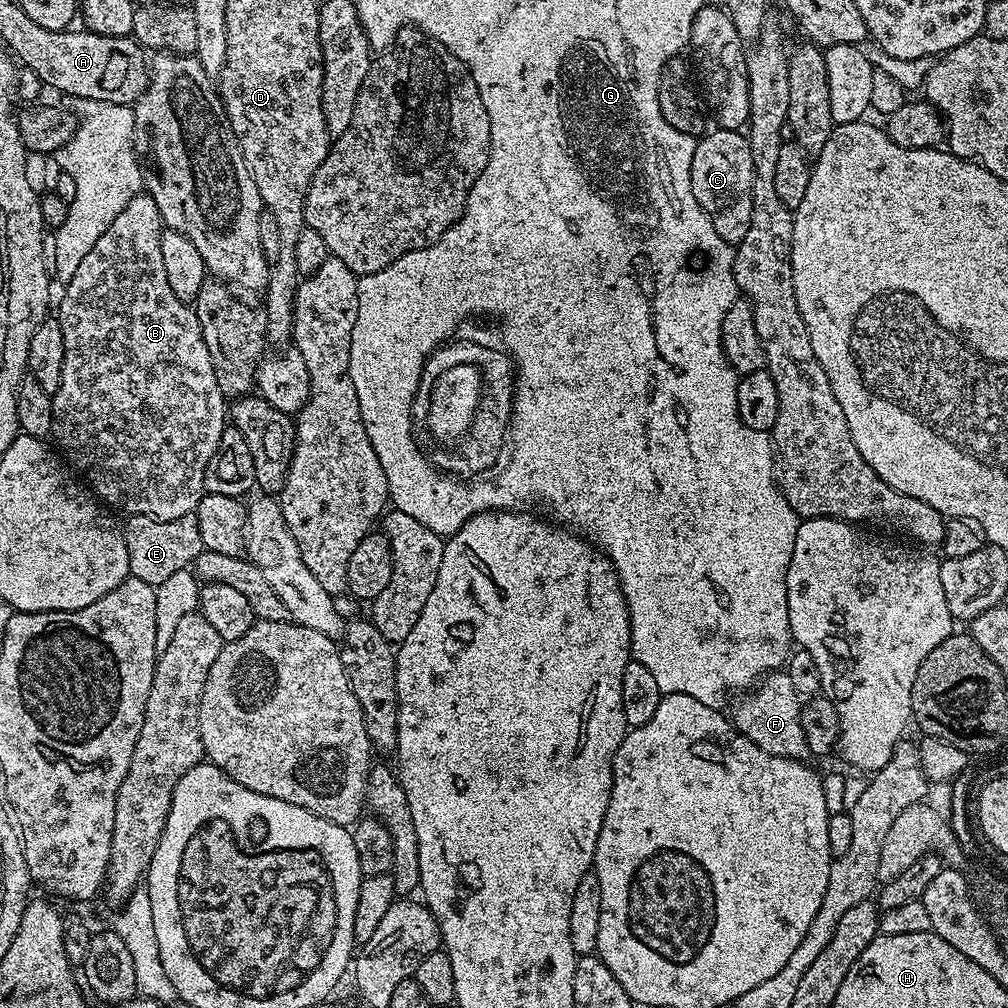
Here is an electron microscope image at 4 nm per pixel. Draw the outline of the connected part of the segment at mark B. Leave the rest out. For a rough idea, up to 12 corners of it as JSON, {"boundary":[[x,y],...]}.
{"boundary":[[131,198],[58,313],[52,436],[109,509],[173,520],[226,427]]}

